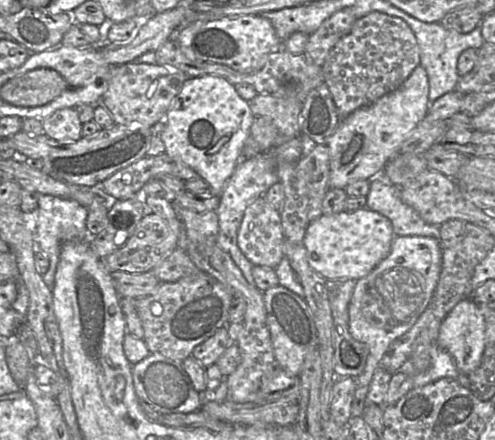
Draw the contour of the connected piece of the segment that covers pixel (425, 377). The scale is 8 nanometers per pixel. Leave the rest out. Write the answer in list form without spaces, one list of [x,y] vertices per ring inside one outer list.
[[[438,345],[432,349],[431,363],[427,370],[416,372],[411,361],[407,359],[398,371],[413,376],[413,387],[421,387],[441,378],[453,379],[465,388],[470,387],[467,374],[461,373],[452,356]]]

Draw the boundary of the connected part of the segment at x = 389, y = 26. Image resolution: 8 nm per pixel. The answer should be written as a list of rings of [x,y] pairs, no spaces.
[[[373,11],[358,18],[351,31],[335,44],[322,71],[342,118],[396,90],[419,64],[419,46],[409,25],[399,17]]]

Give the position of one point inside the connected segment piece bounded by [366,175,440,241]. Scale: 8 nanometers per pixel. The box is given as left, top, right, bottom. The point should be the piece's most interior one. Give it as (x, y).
(383, 198)

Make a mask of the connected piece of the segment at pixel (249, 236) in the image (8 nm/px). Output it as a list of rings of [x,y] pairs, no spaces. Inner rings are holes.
[[[265,196],[245,209],[238,230],[238,246],[253,265],[276,268],[284,257],[285,241],[280,212]]]

